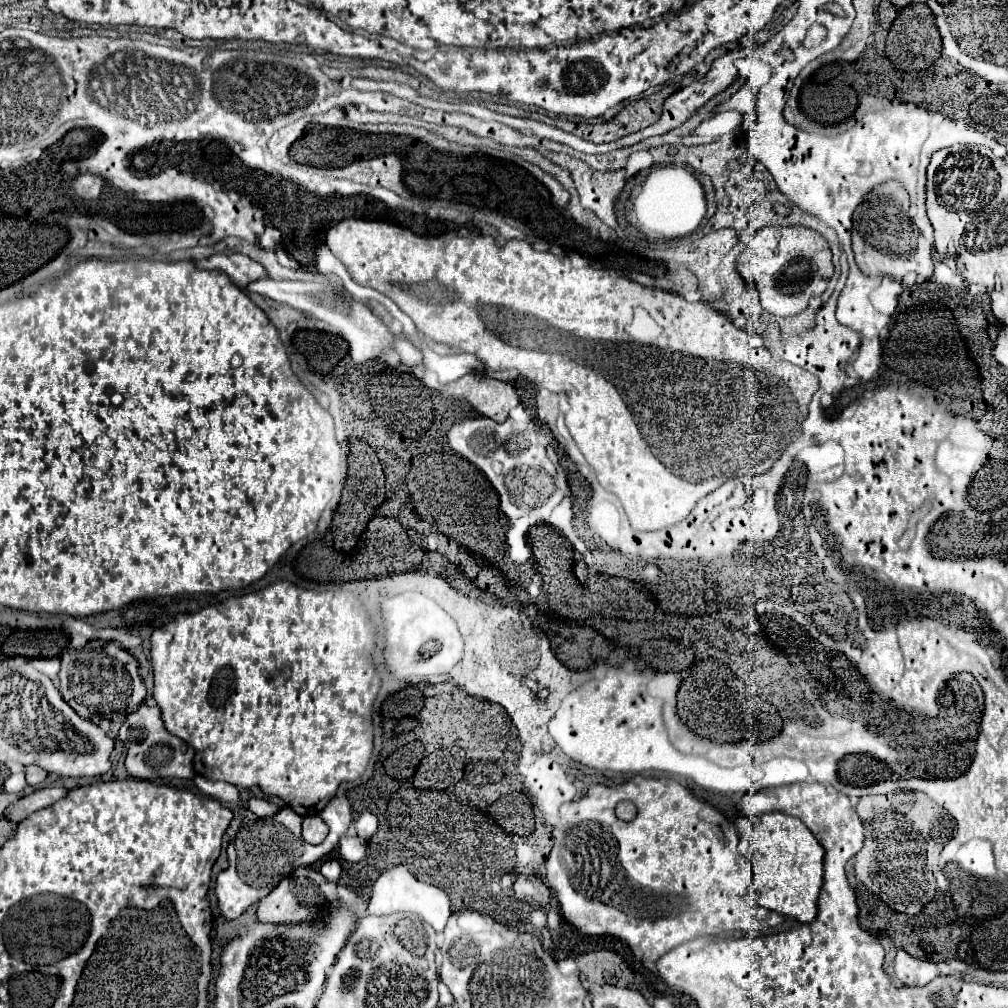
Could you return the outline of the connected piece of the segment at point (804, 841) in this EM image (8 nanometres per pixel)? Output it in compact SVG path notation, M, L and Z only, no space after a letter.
M772 811L759 817L741 817L738 819L736 837L739 835L737 850L750 863L752 883L749 891L756 893L756 903L772 909L780 915L788 915L800 923L810 923L816 917L816 899L822 887L822 845L814 839L810 829L796 817Z

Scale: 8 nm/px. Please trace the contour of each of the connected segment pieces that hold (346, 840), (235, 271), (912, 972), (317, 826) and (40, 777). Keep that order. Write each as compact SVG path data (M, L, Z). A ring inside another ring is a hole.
M342 837L340 839L340 855L346 861L360 861L366 853L366 841L362 837Z
M242 253L212 255L208 259L196 261L196 267L224 271L240 289L246 289L246 285L250 285L250 281L258 281L258 277L268 277L266 269L260 263L252 261L250 257L246 257Z
M898 949L898 953L896 953L894 969L896 969L898 981L902 985L908 985L908 987L926 985L926 983L930 983L938 975L936 963L924 961L924 959L914 959L912 955L908 955L902 949Z
M308 815L304 819L304 825L302 825L302 837L312 843L312 845L320 845L324 839L326 839L326 833L328 833L328 825L322 821L320 815Z
M36 765L26 767L26 779L28 779L28 785L38 787L38 785L42 785L42 783L46 781L46 777L48 777L48 773L46 773L42 767L36 767Z

